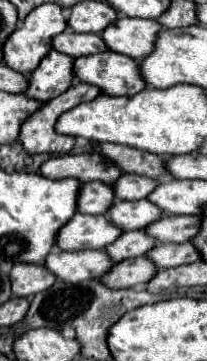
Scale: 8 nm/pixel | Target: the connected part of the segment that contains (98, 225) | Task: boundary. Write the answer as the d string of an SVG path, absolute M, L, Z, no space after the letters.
M75 214L59 232L57 246L61 250L85 250L85 248L105 248L113 244L123 230L111 224L109 218Z

